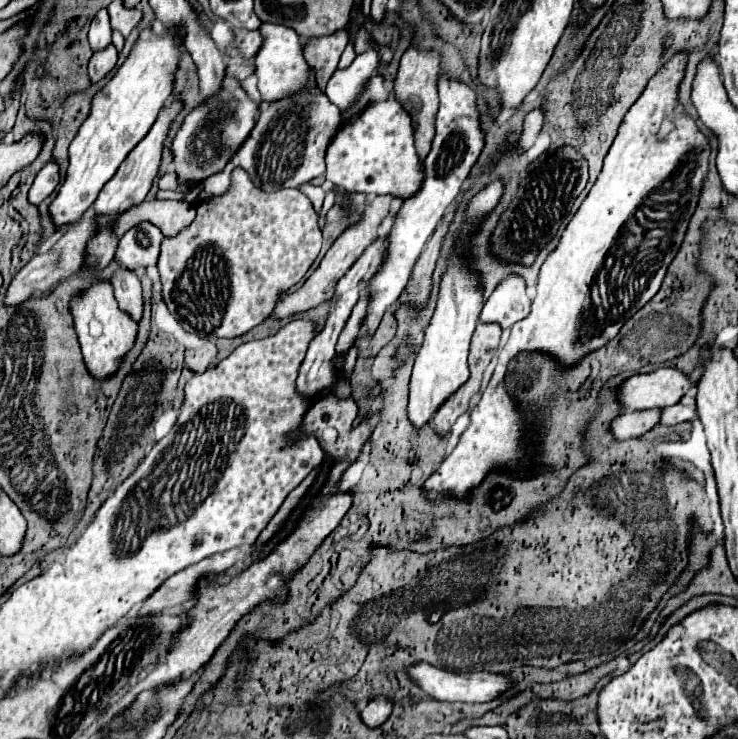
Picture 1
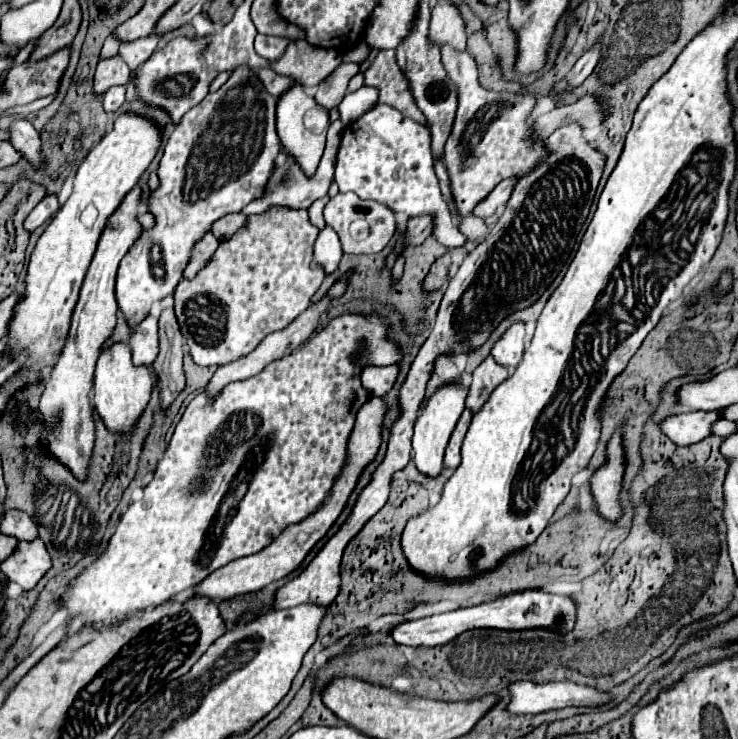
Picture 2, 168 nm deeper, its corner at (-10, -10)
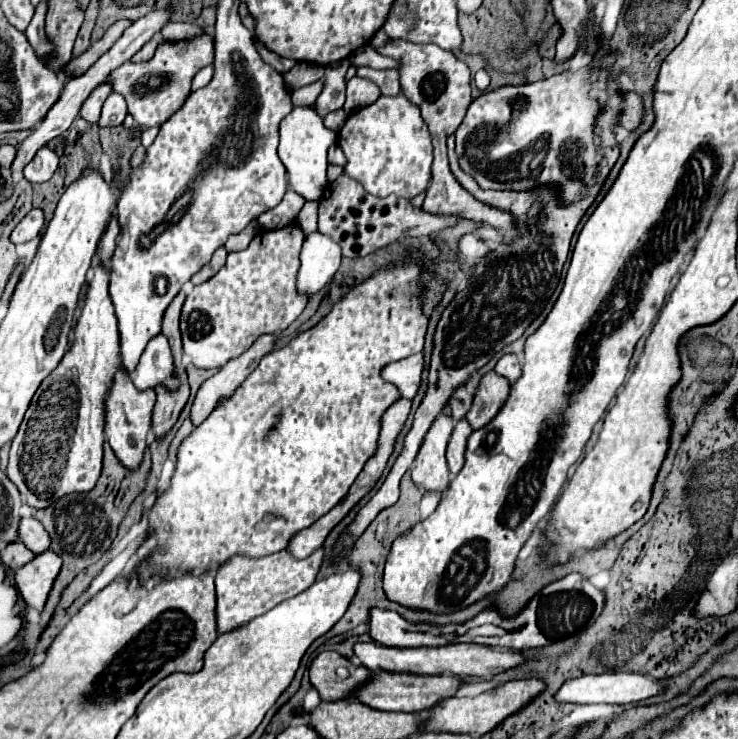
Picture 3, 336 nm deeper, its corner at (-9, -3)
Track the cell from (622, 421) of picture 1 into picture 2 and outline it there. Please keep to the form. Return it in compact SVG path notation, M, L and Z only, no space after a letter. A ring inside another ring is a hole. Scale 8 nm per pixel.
M682 412L662 422L662 432L678 446L690 446L712 434L712 424L722 412Z

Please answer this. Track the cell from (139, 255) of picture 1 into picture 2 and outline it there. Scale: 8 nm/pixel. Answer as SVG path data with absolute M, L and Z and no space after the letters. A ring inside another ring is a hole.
M242 64L242 68L234 68L230 72L228 82L218 92L208 94L176 124L158 166L160 186L152 190L148 198L148 212L156 222L150 230L142 230L138 242L134 242L122 258L116 274L116 302L130 332L134 332L134 328L150 314L154 302L174 294L174 288L178 286L178 280L182 280L182 272L190 262L192 246L200 240L200 236L210 232L216 220L232 212L242 212L246 204L264 196L266 184L274 172L274 160L280 152L280 138L276 134L276 102L278 100L268 94L260 82L258 70Z

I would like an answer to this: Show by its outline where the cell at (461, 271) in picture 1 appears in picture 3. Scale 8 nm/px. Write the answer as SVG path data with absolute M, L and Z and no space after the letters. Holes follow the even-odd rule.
M439 413L423 437L421 449L413 461L413 483L423 485L427 491L445 491L451 477L445 461L445 447L451 437L455 419Z

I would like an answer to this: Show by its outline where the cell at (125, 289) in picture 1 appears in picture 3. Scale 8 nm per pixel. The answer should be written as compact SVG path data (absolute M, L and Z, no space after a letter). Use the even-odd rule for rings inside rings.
M159 333L149 339L145 353L141 355L135 371L131 373L137 389L147 389L155 385L165 385L167 389L175 389L177 381L173 377L173 357L167 339Z

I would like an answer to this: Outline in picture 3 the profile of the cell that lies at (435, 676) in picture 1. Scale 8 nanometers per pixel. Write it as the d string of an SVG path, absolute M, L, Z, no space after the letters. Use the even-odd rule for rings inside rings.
M601 673L601 675L581 675L577 679L567 679L555 693L555 701L563 703L639 703L661 691L657 679L649 679L641 673Z

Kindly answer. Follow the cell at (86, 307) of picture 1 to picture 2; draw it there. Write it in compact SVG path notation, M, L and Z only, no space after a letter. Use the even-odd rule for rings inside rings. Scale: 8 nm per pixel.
M116 344L116 346L104 350L96 364L94 406L98 410L98 416L106 424L106 430L116 432L116 434L132 434L138 418L142 416L142 412L148 406L152 386L154 386L154 380L150 376L150 370L146 370L142 366L136 368L132 364L128 344Z

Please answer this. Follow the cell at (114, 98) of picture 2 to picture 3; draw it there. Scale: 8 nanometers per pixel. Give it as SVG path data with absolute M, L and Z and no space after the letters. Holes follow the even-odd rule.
M111 93L101 109L101 119L99 125L101 127L111 127L111 125L121 125L123 119L127 115L127 103L125 97L121 97L121 93Z

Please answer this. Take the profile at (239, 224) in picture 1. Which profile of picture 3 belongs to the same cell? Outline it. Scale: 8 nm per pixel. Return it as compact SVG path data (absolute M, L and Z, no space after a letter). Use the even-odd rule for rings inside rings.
M299 223L259 233L243 251L227 255L221 271L209 281L195 285L181 311L183 353L199 369L219 369L243 355L263 333L285 331L305 309L307 297L297 291L299 251L305 233Z

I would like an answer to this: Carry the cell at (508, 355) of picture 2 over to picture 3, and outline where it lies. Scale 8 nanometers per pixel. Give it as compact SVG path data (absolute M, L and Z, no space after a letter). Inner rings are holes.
M515 353L503 355L503 357L497 361L495 371L501 373L501 375L505 375L505 377L509 379L509 383L511 383L511 381L517 381L517 377L521 375L521 365L519 365L517 355L515 355Z

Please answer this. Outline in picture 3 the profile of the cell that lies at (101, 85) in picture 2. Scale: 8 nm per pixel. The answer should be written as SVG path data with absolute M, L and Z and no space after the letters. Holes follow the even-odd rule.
M103 81L103 83L99 83L99 85L97 85L97 87L91 91L91 95L85 99L85 103L81 105L81 113L79 113L79 115L81 115L83 119L91 121L91 123L99 121L101 105L103 105L105 97L107 97L111 91L113 91L111 81Z

